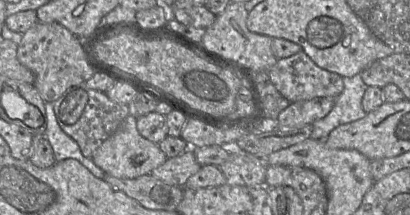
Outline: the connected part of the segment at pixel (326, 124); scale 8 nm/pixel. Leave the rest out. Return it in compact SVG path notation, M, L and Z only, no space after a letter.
M360 74L343 78L344 89L335 98L332 110L312 124L310 138L325 140L336 127L362 119L366 112L362 108L362 98L368 86Z

